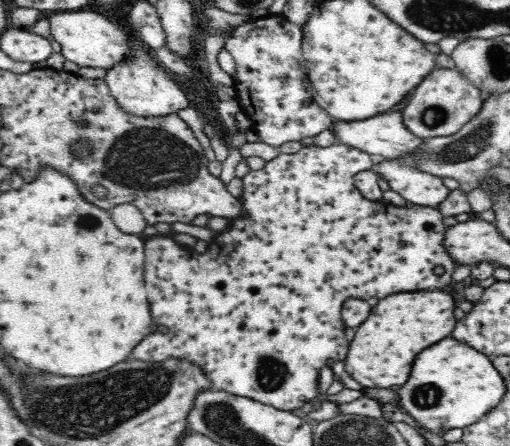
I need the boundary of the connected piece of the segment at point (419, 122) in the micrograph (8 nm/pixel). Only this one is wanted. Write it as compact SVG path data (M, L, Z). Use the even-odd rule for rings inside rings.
M435 67L435 71L415 89L411 101L403 109L403 123L419 138L447 137L457 133L470 119L473 119L479 113L483 101L480 89L459 70Z

